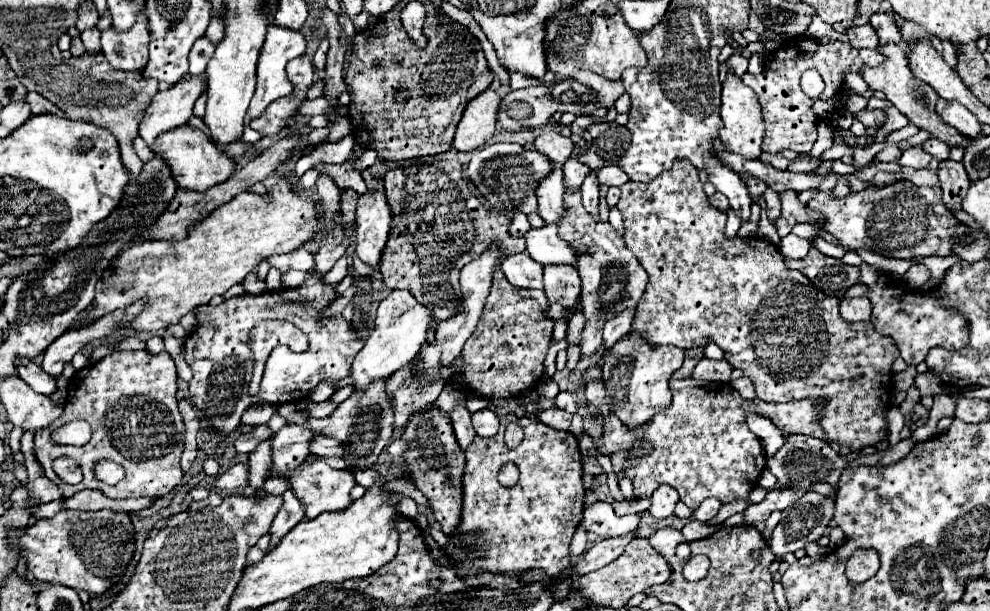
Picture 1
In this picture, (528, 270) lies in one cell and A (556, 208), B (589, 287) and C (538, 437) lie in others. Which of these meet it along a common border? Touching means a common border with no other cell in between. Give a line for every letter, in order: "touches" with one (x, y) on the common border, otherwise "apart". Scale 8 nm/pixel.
A: apart
B: apart
C: apart

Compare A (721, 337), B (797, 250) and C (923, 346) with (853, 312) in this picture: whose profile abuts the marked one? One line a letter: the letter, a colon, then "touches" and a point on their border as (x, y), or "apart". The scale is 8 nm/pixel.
A: touches (845, 319)
B: apart
C: touches (871, 306)

